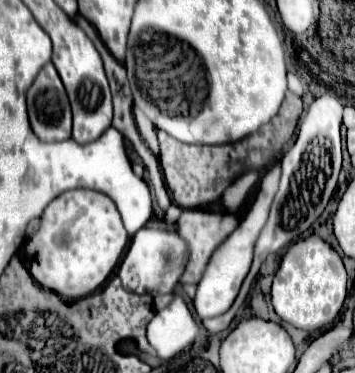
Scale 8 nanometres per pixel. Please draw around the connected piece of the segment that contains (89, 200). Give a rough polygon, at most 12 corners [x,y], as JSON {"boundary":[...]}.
{"boundary":[[61,193],[21,247],[39,285],[75,301],[129,235],[107,195]]}

